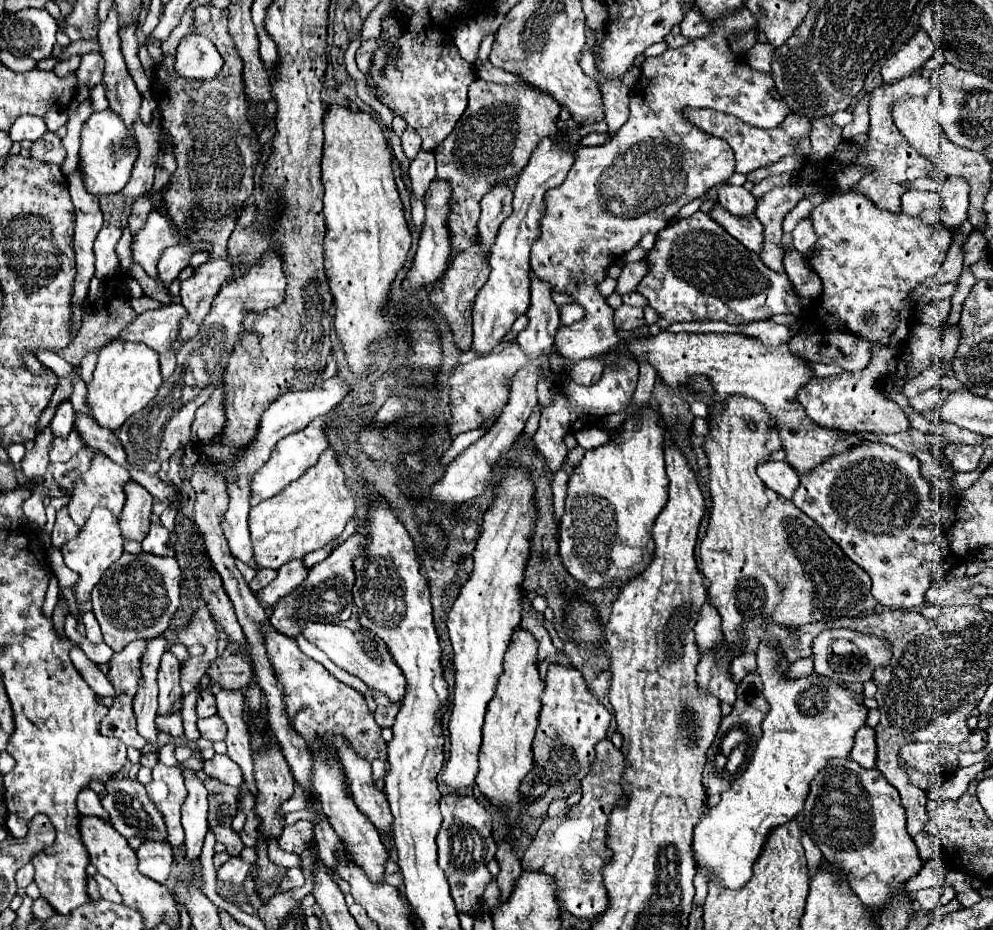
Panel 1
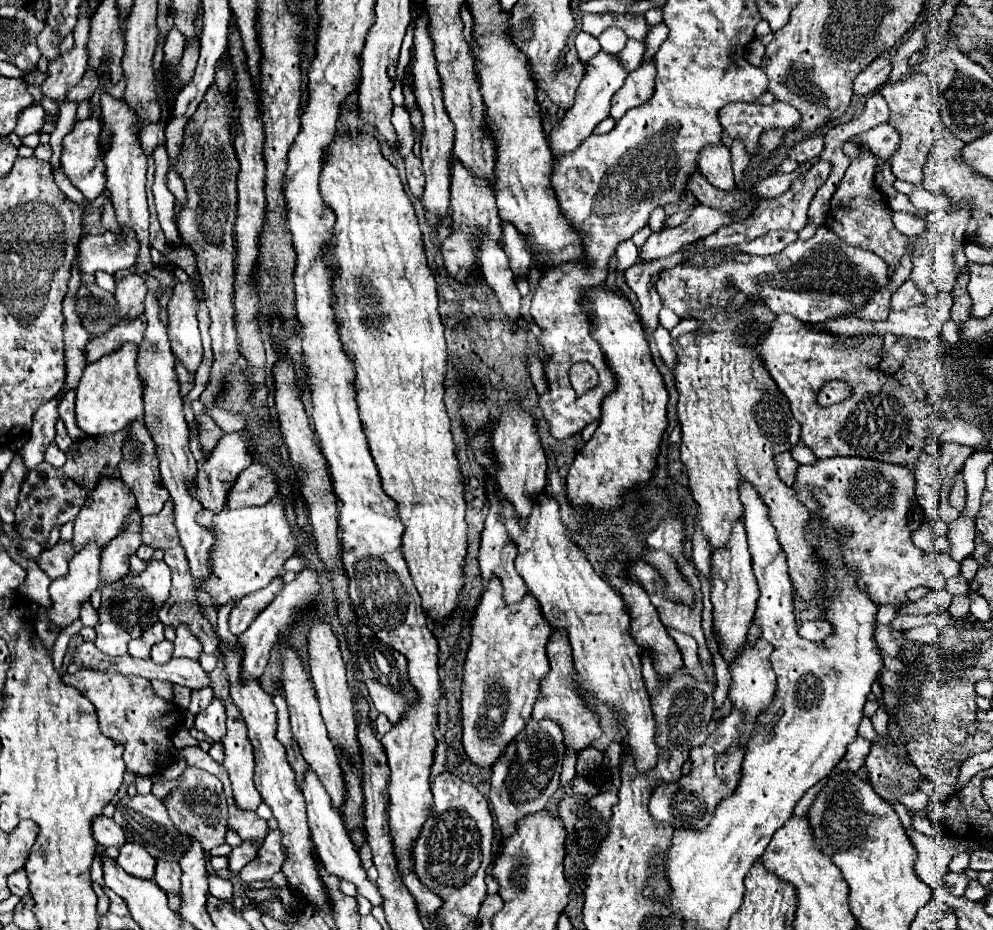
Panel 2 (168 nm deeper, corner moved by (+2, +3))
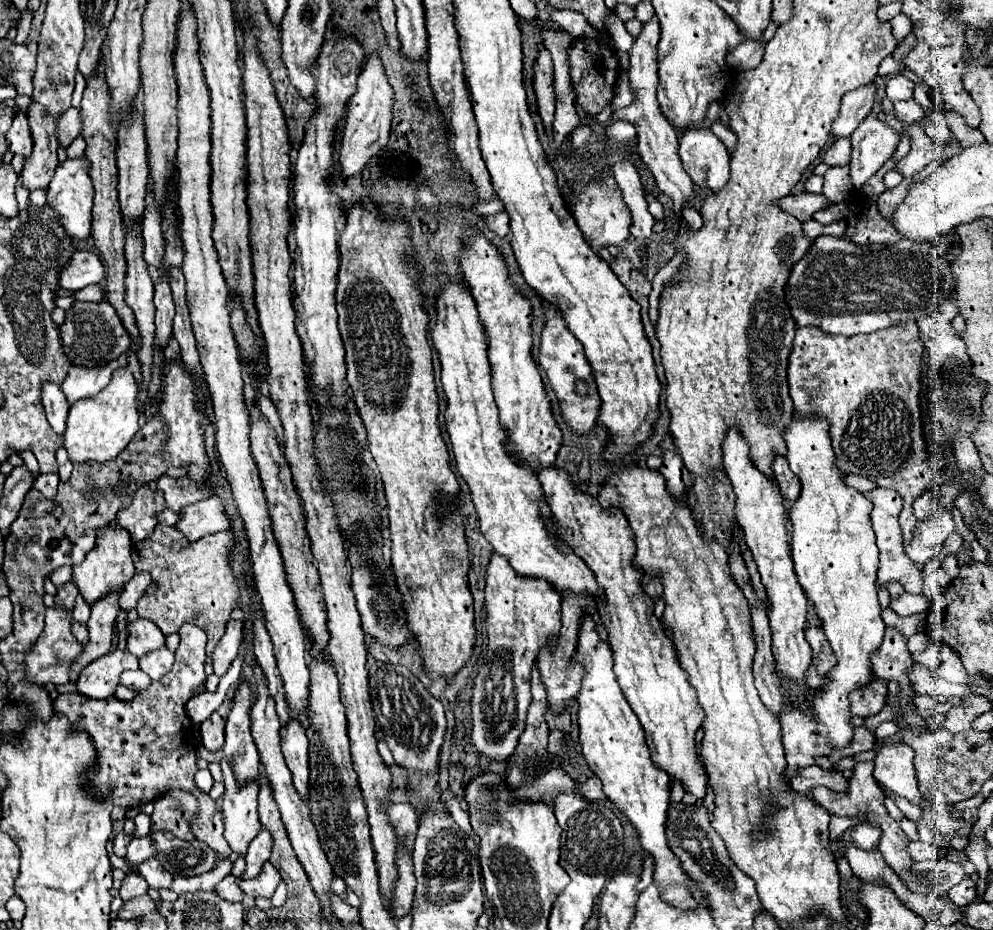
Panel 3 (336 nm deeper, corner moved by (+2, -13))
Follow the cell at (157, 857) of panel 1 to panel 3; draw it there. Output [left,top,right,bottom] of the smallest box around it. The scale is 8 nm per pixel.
[121,872,149,902]

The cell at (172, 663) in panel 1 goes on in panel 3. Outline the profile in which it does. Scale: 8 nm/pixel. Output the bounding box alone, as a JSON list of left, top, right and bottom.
[139,646,173,680]

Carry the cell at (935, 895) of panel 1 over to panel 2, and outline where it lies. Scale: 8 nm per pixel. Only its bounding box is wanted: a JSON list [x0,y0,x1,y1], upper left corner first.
[945,872,969,896]

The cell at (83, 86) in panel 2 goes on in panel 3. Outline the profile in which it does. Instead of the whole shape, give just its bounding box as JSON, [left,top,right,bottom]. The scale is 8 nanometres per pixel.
[57,108,81,148]

